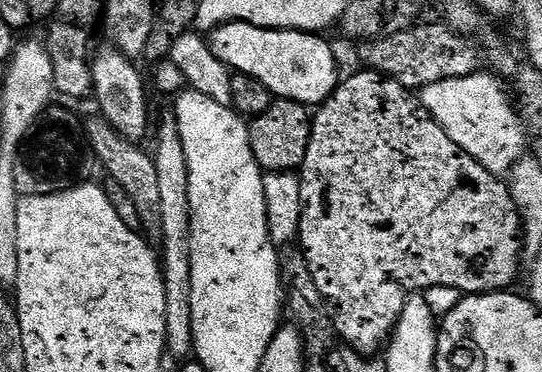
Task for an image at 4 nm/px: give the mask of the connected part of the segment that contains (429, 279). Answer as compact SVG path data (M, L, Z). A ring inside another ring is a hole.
M364 68L361 71L361 74L350 75L345 82L343 79L337 85L336 91L325 102L321 102L315 111L312 120L312 131L310 132L310 144L306 148L306 160L302 163L298 171L300 191L302 192L302 216L300 217L298 245L304 251L306 264L310 264L310 276L314 276L314 284L318 284L318 292L324 298L329 312L332 313L332 323L336 329L339 341L341 343L345 342L350 349L357 350L360 353L357 355L376 356L385 349L386 343L391 339L392 330L398 324L404 303L408 301L410 296L415 295L417 292L425 292L435 286L453 286L455 289L460 290L461 295L464 296L469 294L495 294L497 292L507 291L511 287L508 285L520 274L520 262L522 263L522 227L520 225L520 214L516 211L516 205L512 202L512 192L507 181L501 180L486 168L482 168L482 164L478 164L478 160L474 160L474 156L462 152L462 148L458 148L458 144L454 144L454 140L450 140L450 136L446 136L446 128L442 128L442 124L438 124L432 119L430 112L424 107L423 101L413 91L406 89L402 83L394 81L393 78L388 78L384 74L378 74L374 70Z

